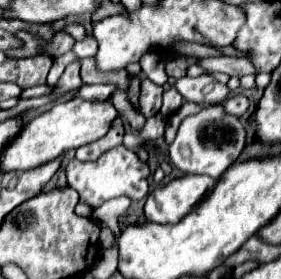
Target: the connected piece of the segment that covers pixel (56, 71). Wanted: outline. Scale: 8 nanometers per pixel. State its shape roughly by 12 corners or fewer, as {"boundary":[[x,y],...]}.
{"boundary":[[72,51],[53,59],[47,84],[55,85],[77,57]]}

